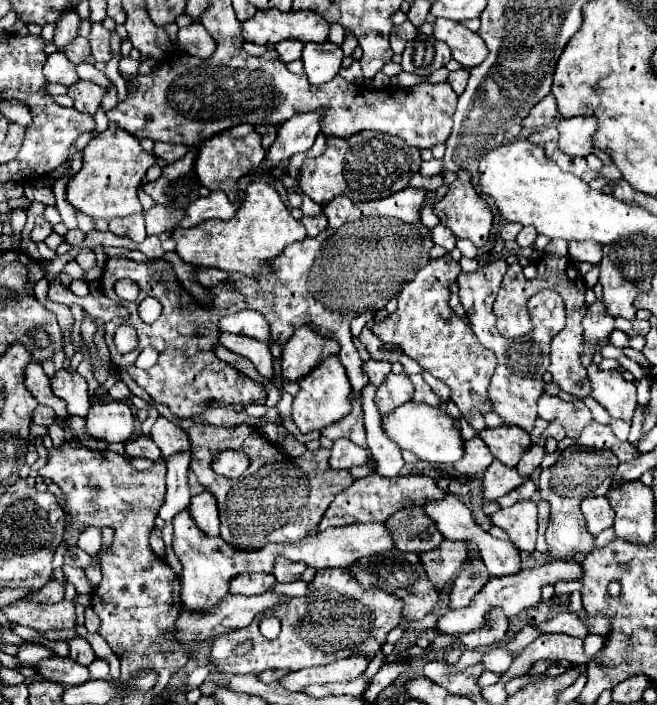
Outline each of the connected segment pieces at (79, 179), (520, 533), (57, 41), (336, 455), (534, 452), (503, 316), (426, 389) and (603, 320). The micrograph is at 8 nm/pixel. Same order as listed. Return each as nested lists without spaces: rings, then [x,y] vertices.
[[[108,125],[108,129],[100,135],[94,135],[84,149],[84,165],[78,175],[66,187],[66,201],[76,209],[92,219],[114,219],[126,217],[132,213],[140,213],[142,205],[138,199],[140,181],[146,175],[148,167],[156,163],[156,157],[146,153],[134,135]]]
[[[518,501],[508,509],[500,509],[490,519],[494,525],[506,531],[516,549],[520,549],[522,553],[534,553],[536,529],[538,529],[536,515],[538,511],[534,501]]]
[[[66,11],[66,15],[58,19],[54,31],[54,45],[58,47],[60,53],[64,51],[64,45],[68,45],[78,37],[78,25],[80,25],[80,17],[76,11]]]
[[[348,439],[334,441],[330,457],[330,465],[334,469],[350,469],[354,465],[364,465],[364,463],[366,463],[366,449],[354,445]]]
[[[542,443],[532,445],[530,451],[526,451],[526,455],[522,455],[516,471],[518,471],[522,477],[532,477],[534,471],[540,467],[544,455],[546,455],[546,451],[544,451],[544,445],[542,445]]]
[[[508,267],[498,299],[494,301],[496,329],[502,337],[527,341],[532,323],[527,310],[527,301],[534,291],[530,291],[530,281],[524,279],[522,267]]]
[[[410,375],[410,381],[414,383],[414,401],[416,403],[430,403],[430,405],[440,405],[440,397],[430,389],[430,385],[422,379],[422,375]]]
[[[596,299],[594,303],[588,305],[586,315],[582,319],[582,327],[584,327],[584,337],[586,337],[582,363],[584,363],[584,367],[588,367],[596,353],[596,343],[614,331],[614,319],[610,319],[610,315],[606,315],[604,303],[600,299]]]

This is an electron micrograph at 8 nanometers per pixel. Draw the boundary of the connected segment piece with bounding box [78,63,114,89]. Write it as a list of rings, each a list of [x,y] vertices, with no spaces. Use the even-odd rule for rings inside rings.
[[[80,63],[78,65],[78,75],[80,75],[80,79],[88,79],[92,83],[98,83],[98,85],[106,87],[106,89],[114,85],[102,71],[98,71],[94,65],[88,65],[88,63]]]

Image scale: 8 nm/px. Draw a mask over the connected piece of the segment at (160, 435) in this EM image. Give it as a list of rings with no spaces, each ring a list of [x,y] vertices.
[[[158,417],[156,423],[152,425],[150,431],[150,439],[158,445],[158,449],[162,451],[164,457],[170,457],[176,451],[190,451],[190,439],[186,435],[186,431],[182,431],[180,427],[172,425],[168,419]]]

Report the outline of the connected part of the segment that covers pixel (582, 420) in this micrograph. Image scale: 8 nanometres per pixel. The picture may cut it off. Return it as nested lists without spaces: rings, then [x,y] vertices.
[[[542,395],[542,399],[538,401],[538,415],[546,421],[560,423],[570,439],[578,439],[582,429],[594,421],[592,413],[586,409],[582,401],[568,403],[560,397],[550,395]]]

